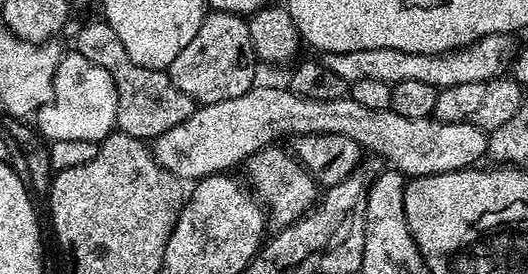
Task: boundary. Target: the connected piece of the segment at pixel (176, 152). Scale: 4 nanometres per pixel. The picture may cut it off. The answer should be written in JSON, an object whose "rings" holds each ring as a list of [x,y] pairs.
{"rings":[[[255,85],[248,93],[240,97],[232,97],[228,101],[203,103],[188,117],[188,121],[180,121],[168,133],[158,136],[153,140],[152,150],[156,161],[164,169],[168,169],[177,179],[183,181],[197,181],[206,175],[216,175],[229,172],[230,167],[245,164],[246,160],[256,152],[277,144],[278,139],[285,135],[297,137],[299,135],[339,135],[352,137],[362,146],[363,152],[378,155],[386,165],[393,170],[402,172],[406,177],[420,175],[435,175],[449,171],[465,171],[479,162],[481,155],[488,151],[488,135],[476,125],[467,123],[449,123],[433,117],[429,119],[413,119],[400,117],[393,109],[367,109],[357,101],[351,99],[309,99],[300,97],[295,91],[282,87],[261,87]]]}

